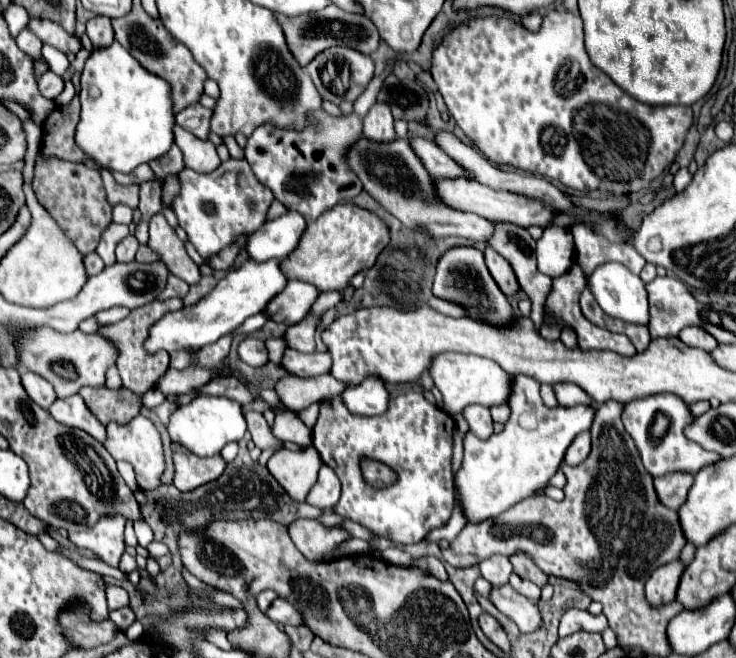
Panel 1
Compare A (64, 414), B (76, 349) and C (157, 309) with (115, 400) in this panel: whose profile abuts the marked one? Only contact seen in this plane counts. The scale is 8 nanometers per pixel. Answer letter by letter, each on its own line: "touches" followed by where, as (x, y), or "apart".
A: touches (91, 409)
B: touches (89, 385)
C: touches (131, 390)

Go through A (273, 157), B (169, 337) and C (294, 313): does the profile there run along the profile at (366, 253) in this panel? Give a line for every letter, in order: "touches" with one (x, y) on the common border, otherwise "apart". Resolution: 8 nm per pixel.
A: touches (329, 209)
B: touches (283, 270)
C: touches (307, 282)

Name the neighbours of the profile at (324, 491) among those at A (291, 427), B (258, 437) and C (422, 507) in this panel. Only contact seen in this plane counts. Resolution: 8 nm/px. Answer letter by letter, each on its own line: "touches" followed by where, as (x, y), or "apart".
A: apart
B: apart
C: touches (338, 479)

